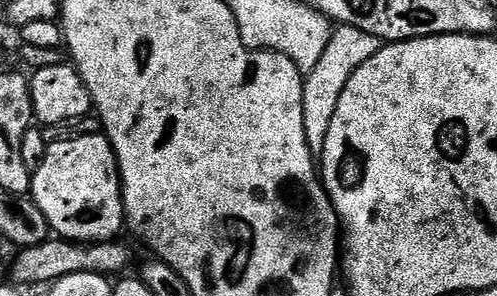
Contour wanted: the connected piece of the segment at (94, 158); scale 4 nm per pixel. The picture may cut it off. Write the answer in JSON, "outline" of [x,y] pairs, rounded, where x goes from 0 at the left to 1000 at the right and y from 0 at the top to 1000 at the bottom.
{"outline":[[[145,456],[95,493],[82,561],[64,591],[58,662],[113,801],[161,824],[203,824],[249,780],[239,551],[213,456]]]}

